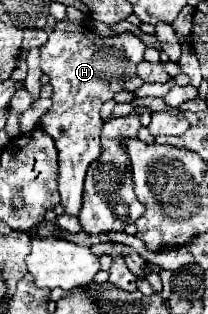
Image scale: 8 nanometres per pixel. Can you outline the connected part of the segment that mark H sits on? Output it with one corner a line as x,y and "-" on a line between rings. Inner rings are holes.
69,20
57,22
53,32
49,34
49,40
41,46
41,70
51,78
53,86
53,106
51,110
41,118
41,128
55,140
55,148
59,152
59,194
61,194
61,204
65,206
65,212
71,216
79,214
81,202
83,202
83,180
89,164
99,158
101,154
101,144
99,144
99,132
103,128
101,120
101,106
111,100
117,92
123,90
123,82
131,76
135,76
137,64
143,60
145,44
133,36
131,32
123,32
119,36
103,38
93,34
91,30
85,30
83,26
75,26

